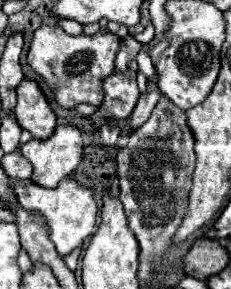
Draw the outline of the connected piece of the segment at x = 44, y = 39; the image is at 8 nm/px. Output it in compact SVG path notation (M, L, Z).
M41 25L31 39L27 63L43 77L61 107L75 107L77 103L101 105L103 89L101 83L115 69L115 53L119 49L119 37L111 33L99 35L67 35L59 25Z

